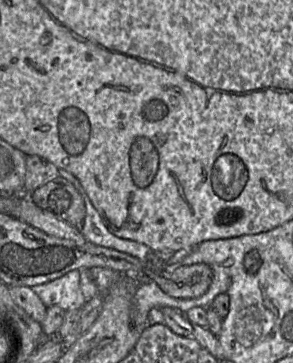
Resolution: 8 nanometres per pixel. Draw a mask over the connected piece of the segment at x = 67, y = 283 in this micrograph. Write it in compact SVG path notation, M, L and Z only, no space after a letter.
M73 270L53 281L32 287L47 308L59 306L65 311L82 309L87 302L80 288L82 271Z

